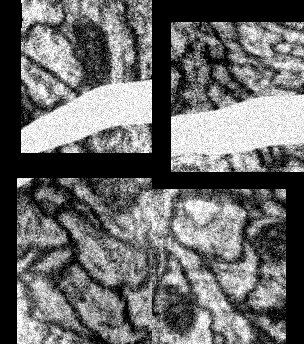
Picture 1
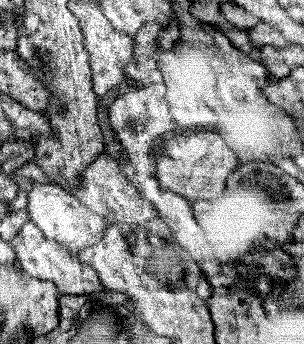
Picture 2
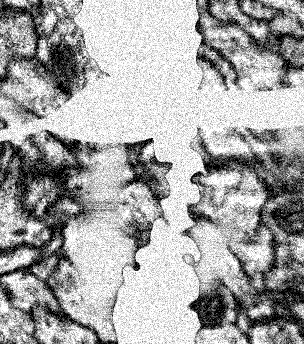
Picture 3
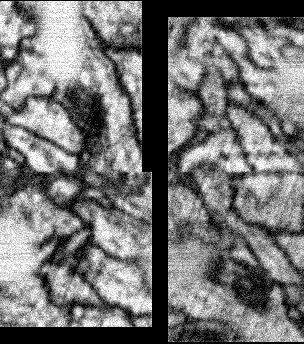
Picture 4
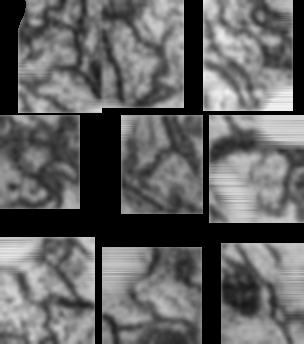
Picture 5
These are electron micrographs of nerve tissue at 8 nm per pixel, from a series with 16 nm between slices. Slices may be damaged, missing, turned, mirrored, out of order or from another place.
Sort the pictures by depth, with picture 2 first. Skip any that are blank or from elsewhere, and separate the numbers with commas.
2, 3, 5, 4, 1

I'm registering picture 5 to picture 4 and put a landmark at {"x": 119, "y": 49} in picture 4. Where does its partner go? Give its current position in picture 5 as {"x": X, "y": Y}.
{"x": 108, "y": 19}

